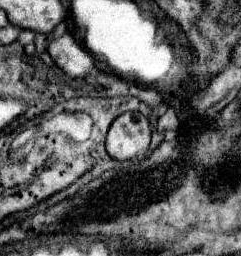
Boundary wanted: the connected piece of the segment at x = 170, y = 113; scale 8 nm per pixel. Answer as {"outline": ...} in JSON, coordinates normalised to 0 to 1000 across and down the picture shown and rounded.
{"outline":[[[705,418],[664,465],[656,465],[656,512],[689,520],[689,512],[730,512],[739,504],[739,457],[722,441],[722,426]]]}

